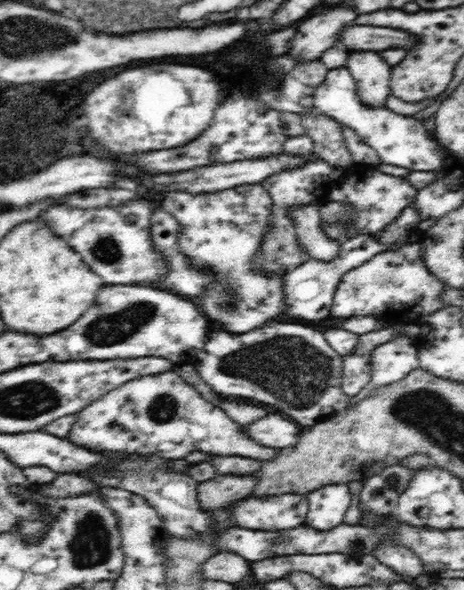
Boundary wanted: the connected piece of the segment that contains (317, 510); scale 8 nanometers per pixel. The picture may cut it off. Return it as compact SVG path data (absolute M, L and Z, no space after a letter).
M328 484L309 492L309 508L305 524L319 531L328 531L343 522L343 516L351 504L351 495L346 484Z

